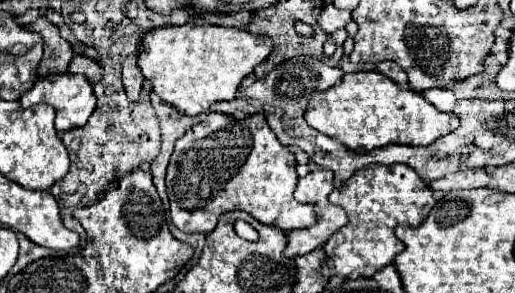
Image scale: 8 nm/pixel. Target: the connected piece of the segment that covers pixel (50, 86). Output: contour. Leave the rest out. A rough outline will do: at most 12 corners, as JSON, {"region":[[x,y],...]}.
{"region":[[49,74],[21,106],[55,108],[59,132],[85,126],[95,94],[81,74]]}

